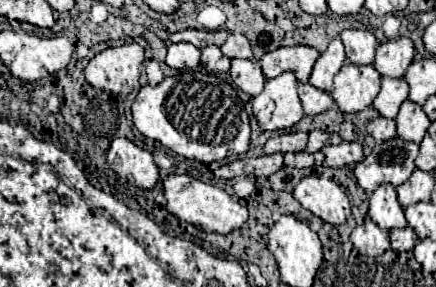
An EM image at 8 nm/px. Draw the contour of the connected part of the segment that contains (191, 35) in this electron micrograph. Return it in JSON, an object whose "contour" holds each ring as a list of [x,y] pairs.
{"contour":[[[182,30],[170,34],[170,42],[190,42],[196,48],[206,48],[208,44],[222,46],[226,42],[226,30]]]}

